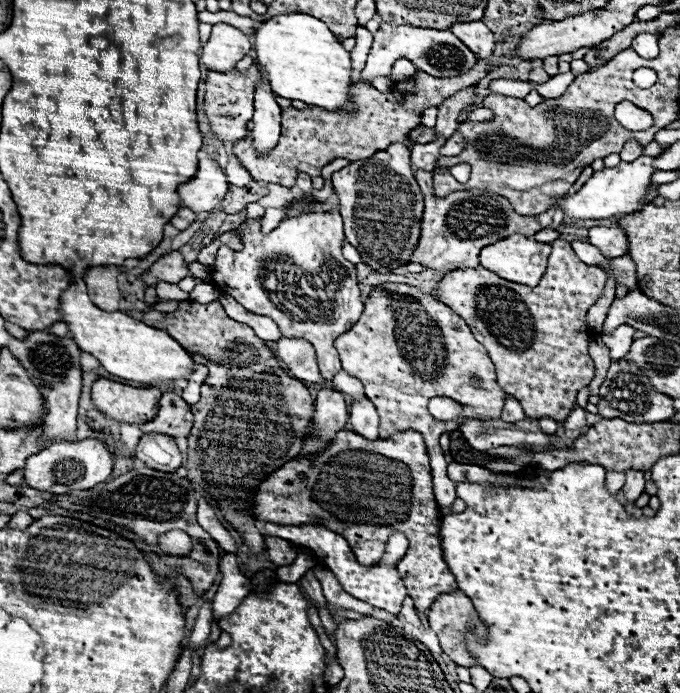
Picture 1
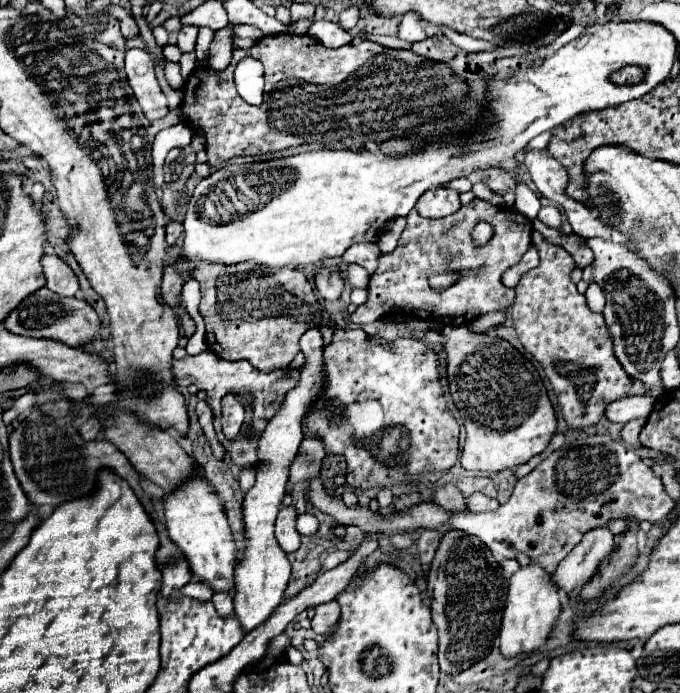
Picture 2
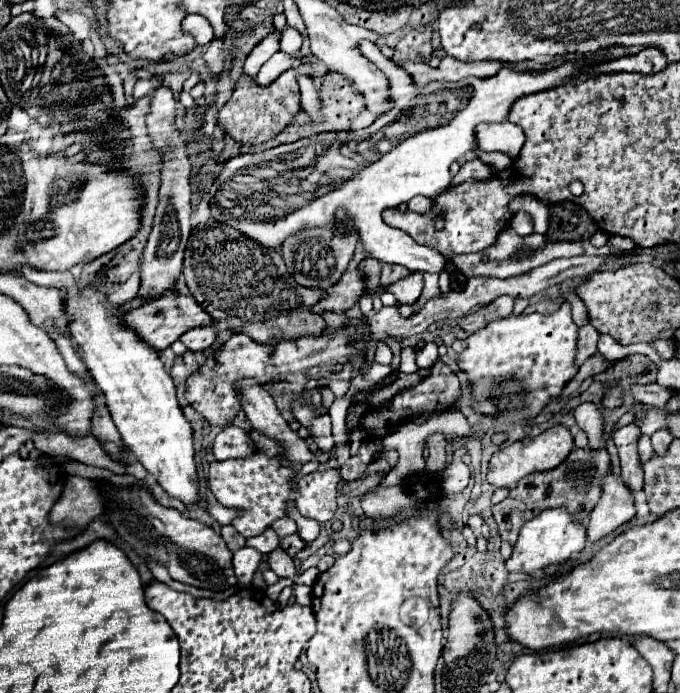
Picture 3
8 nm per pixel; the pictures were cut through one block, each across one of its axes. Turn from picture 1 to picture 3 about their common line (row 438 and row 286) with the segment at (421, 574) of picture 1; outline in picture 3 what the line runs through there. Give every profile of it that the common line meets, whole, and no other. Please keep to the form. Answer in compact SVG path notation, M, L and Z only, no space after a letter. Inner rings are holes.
M352 268L340 278L340 282L324 298L320 298L316 306L312 306L312 312L322 314L330 310L330 312L342 314L358 302L360 294L364 294L364 278L360 278L360 272ZM412 272L408 278L402 278L400 282L394 282L392 286L388 286L388 290L380 290L380 286L378 286L376 294L392 292L400 304L412 304L420 296L422 286L424 286L422 272Z

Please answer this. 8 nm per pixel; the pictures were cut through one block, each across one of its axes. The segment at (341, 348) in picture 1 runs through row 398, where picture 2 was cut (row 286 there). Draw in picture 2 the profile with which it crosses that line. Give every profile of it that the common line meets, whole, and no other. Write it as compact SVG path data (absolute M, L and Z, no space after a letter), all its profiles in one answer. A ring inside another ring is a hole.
M478 198L462 206L454 216L438 220L422 218L416 210L412 210L412 214L406 216L406 230L402 232L396 250L380 256L380 266L368 284L368 302L358 306L358 310L350 316L350 322L362 326L380 320L382 316L404 314L426 322L468 326L482 314L504 310L514 302L514 294L504 288L500 276L506 268L518 264L530 248L530 234L532 222L524 218L524 214L506 212L504 208L500 210L498 206ZM476 222L488 222L492 226L492 238L484 246L472 244L472 230ZM446 266L462 268L466 278L438 294L430 288L428 276ZM402 274L406 274L406 278L402 278Z

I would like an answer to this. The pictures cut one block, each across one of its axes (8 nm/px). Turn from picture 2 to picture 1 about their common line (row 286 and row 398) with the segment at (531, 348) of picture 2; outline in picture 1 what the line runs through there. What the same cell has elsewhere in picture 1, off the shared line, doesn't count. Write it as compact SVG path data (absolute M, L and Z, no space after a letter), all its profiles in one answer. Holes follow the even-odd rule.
M556 240L552 242L548 268L536 288L524 284L512 284L488 272L486 268L478 266L478 268L460 268L456 272L450 272L438 284L438 294L446 306L450 306L458 316L466 320L476 340L488 350L496 366L498 374L496 382L522 404L526 420L552 418L562 426L576 406L576 394L582 388L586 388L596 376L596 368L588 350L592 338L586 322L586 312L600 298L604 284L606 284L606 274L600 268L580 262L574 250L570 248L570 242Z

